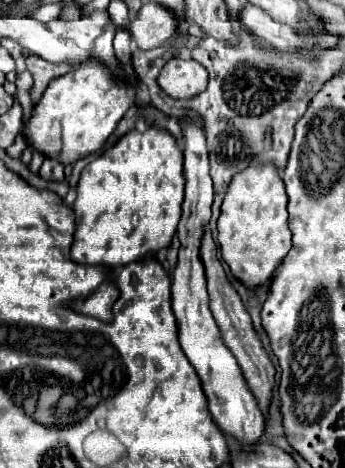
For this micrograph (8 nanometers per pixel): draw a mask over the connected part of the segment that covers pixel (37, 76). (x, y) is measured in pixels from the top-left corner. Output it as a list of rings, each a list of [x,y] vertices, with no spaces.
[[[31,54],[25,62],[27,62],[27,70],[33,74],[33,88],[29,90],[33,104],[39,102],[43,90],[47,88],[47,84],[49,84],[53,78],[63,76],[63,74],[67,74],[67,72],[71,70],[69,64],[51,64],[51,62],[47,62],[47,60],[35,56],[35,54]]]

